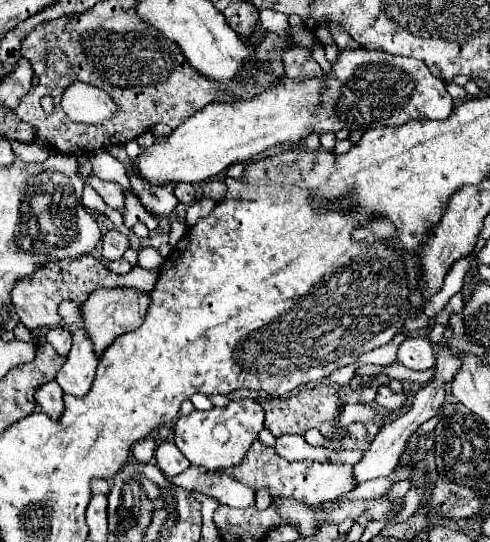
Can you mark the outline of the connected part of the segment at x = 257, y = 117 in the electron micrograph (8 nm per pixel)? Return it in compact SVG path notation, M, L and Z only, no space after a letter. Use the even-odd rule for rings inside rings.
M352 50L352 52L340 52L338 60L334 62L334 72L324 74L320 80L306 80L306 82L292 82L288 78L282 78L282 86L268 90L262 94L262 98L254 98L250 102L212 102L186 118L168 138L152 144L146 148L138 158L130 160L121 144L114 144L106 148L112 156L122 162L130 172L136 172L148 186L166 186L176 182L190 182L200 184L208 182L228 166L236 162L246 162L254 158L256 154L278 146L286 142L298 142L306 138L312 130L314 132L338 132L342 128L352 130L370 130L370 128L382 128L382 126L402 126L410 120L446 120L454 110L454 98L448 94L446 84L440 78L434 78L424 62L416 58L404 58L404 56L390 56L386 52L370 52L370 50Z

